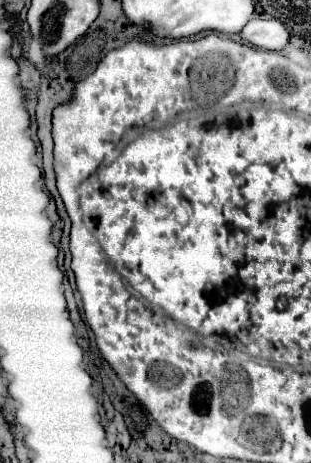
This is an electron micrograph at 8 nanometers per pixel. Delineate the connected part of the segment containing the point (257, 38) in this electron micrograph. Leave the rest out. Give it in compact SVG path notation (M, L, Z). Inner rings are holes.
M253 19L239 37L255 47L279 51L289 43L291 33L279 19Z

